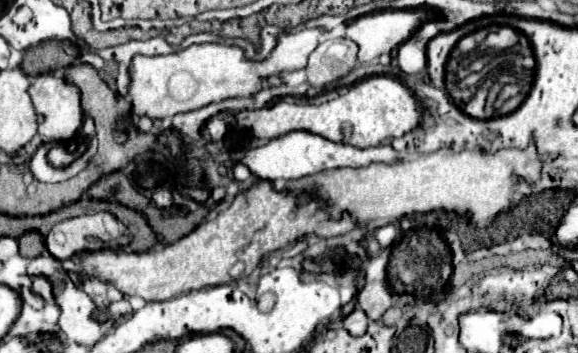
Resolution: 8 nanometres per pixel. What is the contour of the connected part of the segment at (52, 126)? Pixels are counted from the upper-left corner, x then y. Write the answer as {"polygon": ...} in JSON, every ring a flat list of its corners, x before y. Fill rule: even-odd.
{"polygon":[[51,71,31,81,29,95,37,115,43,117,43,121,39,123,39,135,51,141,67,141,77,133,77,129,81,127,83,111,81,111,81,93,73,83,65,83,65,77]]}

